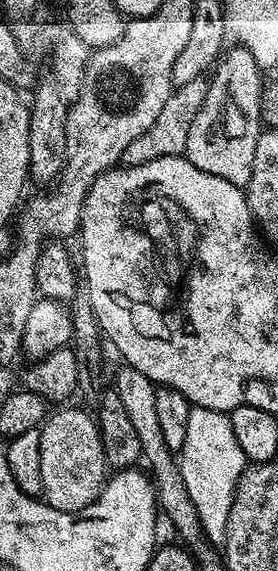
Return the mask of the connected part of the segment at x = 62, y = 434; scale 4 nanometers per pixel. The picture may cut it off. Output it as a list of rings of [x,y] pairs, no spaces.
[[[62,406],[62,411],[57,411],[48,416],[41,423],[39,430],[39,470],[43,472],[43,489],[41,495],[44,502],[51,504],[60,511],[82,511],[87,509],[101,496],[101,489],[105,486],[107,468],[103,457],[103,441],[97,428],[97,420],[92,414],[80,411],[77,407]]]

